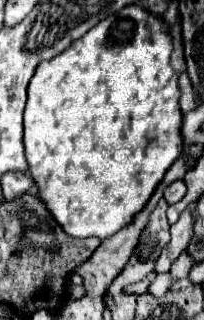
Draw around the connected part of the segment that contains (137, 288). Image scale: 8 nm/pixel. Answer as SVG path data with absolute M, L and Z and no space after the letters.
M149 273L143 281L139 281L139 283L131 283L131 285L127 285L125 289L123 289L123 293L127 293L127 295L141 295L141 293L147 293L147 287L155 281L155 273Z

